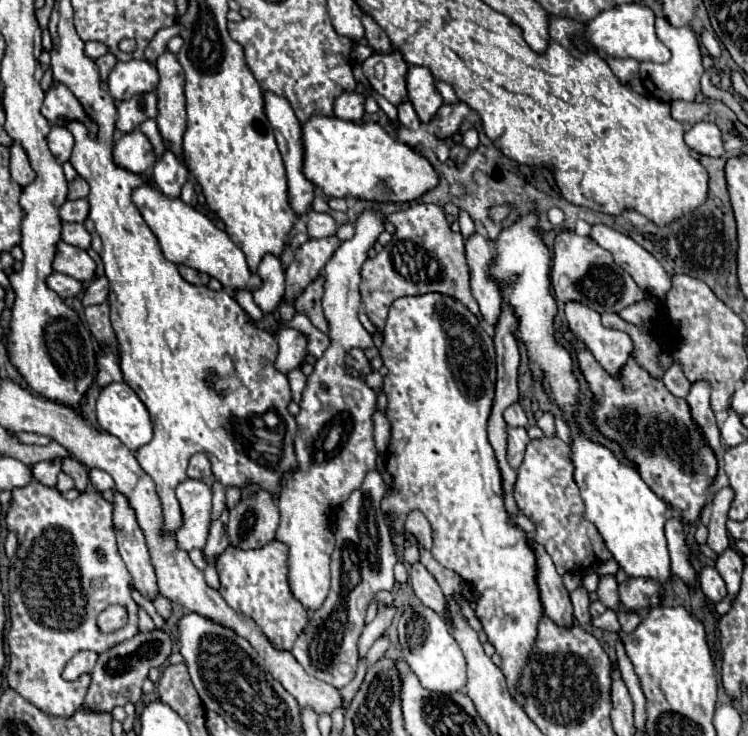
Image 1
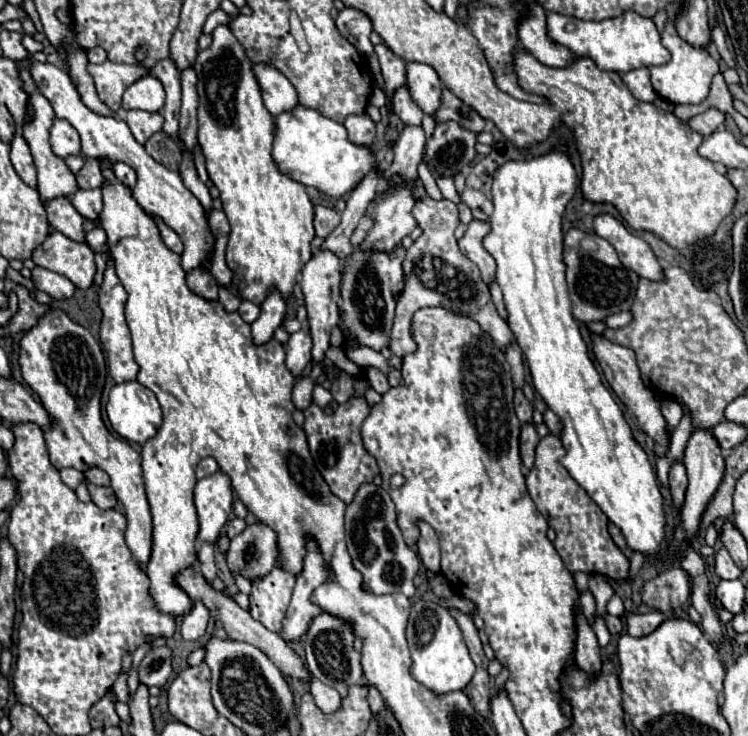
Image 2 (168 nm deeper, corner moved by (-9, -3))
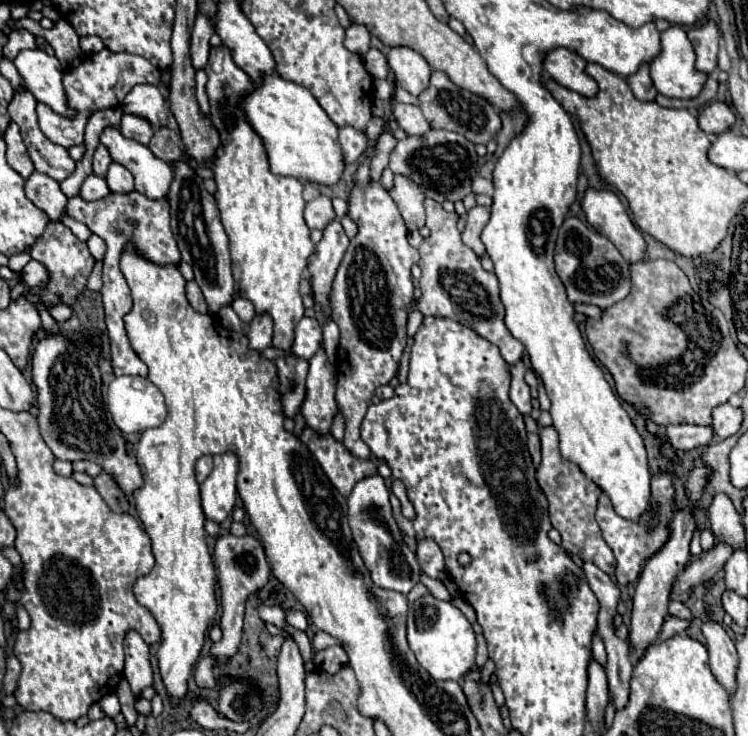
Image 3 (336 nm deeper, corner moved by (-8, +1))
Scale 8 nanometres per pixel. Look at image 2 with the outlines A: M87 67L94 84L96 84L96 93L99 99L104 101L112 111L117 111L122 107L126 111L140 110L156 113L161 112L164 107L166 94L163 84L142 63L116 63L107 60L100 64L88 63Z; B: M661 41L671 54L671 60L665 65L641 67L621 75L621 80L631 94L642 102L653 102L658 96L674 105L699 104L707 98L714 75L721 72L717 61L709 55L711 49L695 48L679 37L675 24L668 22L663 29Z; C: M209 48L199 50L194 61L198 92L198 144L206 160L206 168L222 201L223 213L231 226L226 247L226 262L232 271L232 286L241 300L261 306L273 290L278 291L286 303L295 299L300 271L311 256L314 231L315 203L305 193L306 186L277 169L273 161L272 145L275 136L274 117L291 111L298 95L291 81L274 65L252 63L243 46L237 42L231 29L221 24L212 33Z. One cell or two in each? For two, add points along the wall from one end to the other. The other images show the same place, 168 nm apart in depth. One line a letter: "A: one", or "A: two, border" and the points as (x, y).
A: two, border (150, 74), (142, 75), (122, 94), (122, 106)
B: two, border (648, 68), (652, 89), (658, 95)
C: two, border (252, 63), (252, 72), (260, 89), (262, 102), (273, 118)

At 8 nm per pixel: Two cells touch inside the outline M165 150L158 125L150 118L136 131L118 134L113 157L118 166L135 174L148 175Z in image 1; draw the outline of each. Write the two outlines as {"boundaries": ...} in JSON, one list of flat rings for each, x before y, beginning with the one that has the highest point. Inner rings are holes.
{"boundaries":[[[150,118,144,121,140,126,139,130,144,133,152,142,154,147,154,153,156,153,157,159,161,158,162,154,164,154,165,145,163,144,162,137,160,137,160,133,158,130,158,125,156,124,155,119]],[[139,129,118,134,115,139,114,162,135,174,148,175,157,162,150,139]]]}

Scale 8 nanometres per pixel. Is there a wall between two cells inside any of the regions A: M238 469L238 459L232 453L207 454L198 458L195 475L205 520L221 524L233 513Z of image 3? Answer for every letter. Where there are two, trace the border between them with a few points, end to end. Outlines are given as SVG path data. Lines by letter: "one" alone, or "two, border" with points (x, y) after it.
A: two, border (213, 456), (213, 466), (199, 484)

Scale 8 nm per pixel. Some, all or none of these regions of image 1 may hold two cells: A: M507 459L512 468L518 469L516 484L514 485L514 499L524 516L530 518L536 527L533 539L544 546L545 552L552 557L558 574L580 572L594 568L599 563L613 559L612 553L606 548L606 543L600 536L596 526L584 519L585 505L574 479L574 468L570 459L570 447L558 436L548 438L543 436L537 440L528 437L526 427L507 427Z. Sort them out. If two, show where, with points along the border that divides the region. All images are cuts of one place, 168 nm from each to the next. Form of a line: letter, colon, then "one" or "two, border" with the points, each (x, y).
A: two, border (531, 440), (525, 446), (522, 460), (516, 468)

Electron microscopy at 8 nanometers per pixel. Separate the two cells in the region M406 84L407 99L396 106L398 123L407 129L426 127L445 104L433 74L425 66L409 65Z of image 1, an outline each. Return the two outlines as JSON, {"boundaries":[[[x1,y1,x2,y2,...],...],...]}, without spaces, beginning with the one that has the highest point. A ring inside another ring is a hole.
{"boundaries":[[[409,65,406,84,407,99,414,107,422,126,426,127,445,104,440,91,437,91,433,74,425,66]],[[404,99,396,106,398,111,398,123,407,129,419,129,422,126,420,118,418,118,414,107,409,99]]]}

